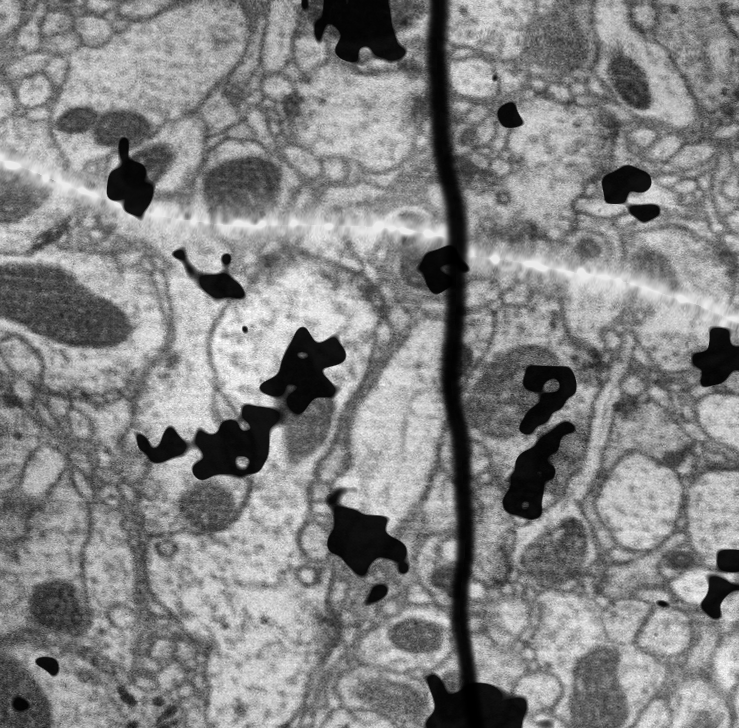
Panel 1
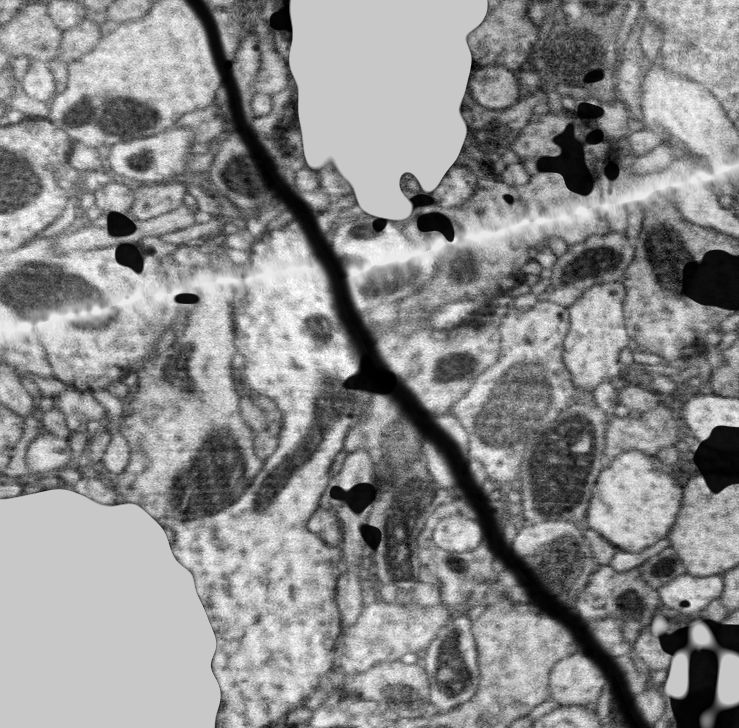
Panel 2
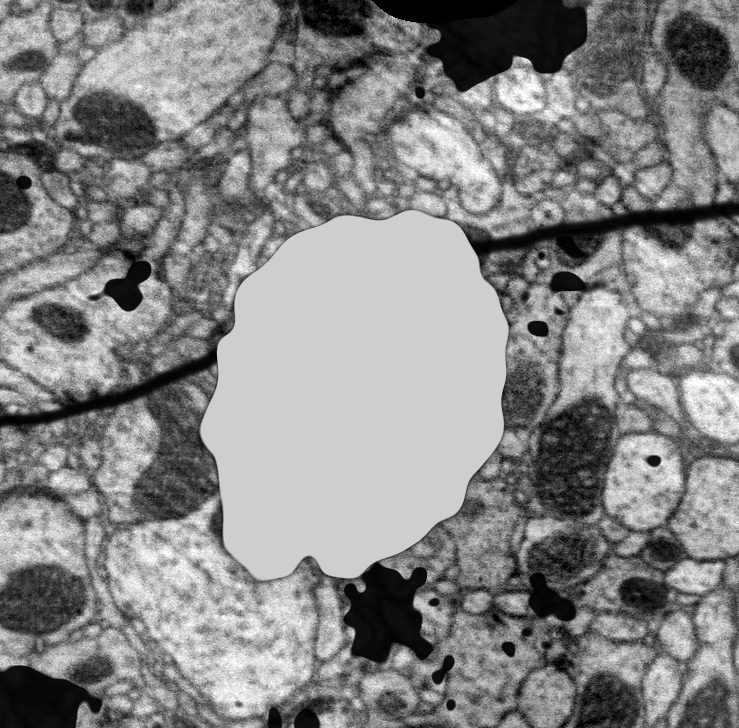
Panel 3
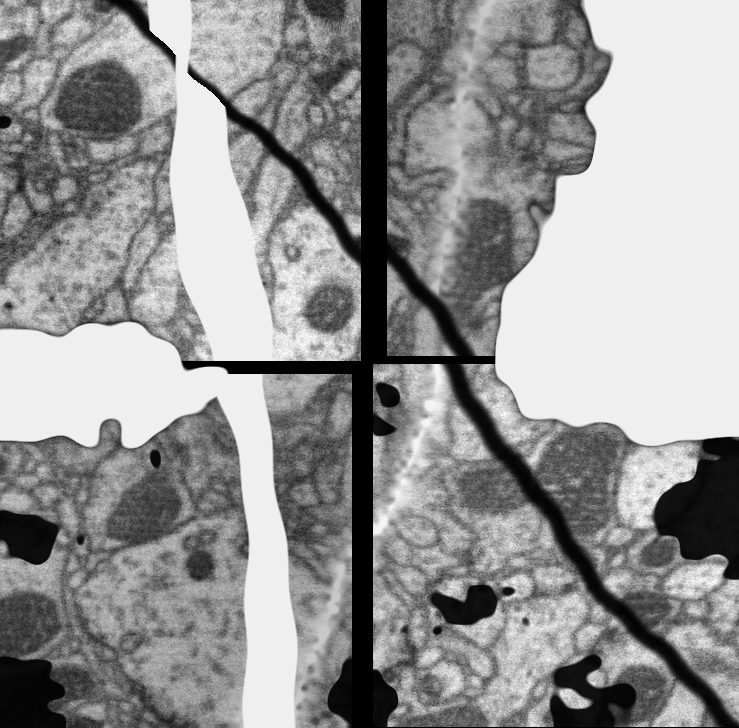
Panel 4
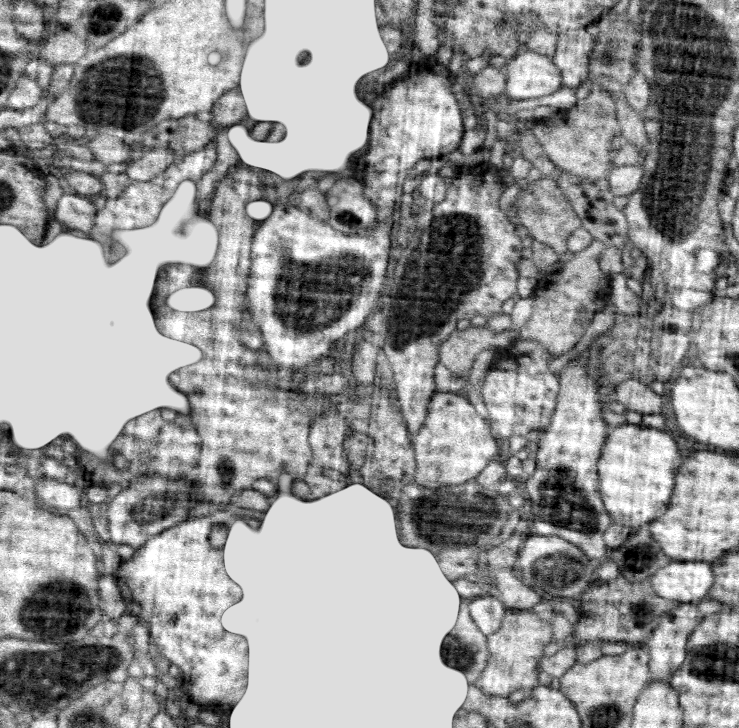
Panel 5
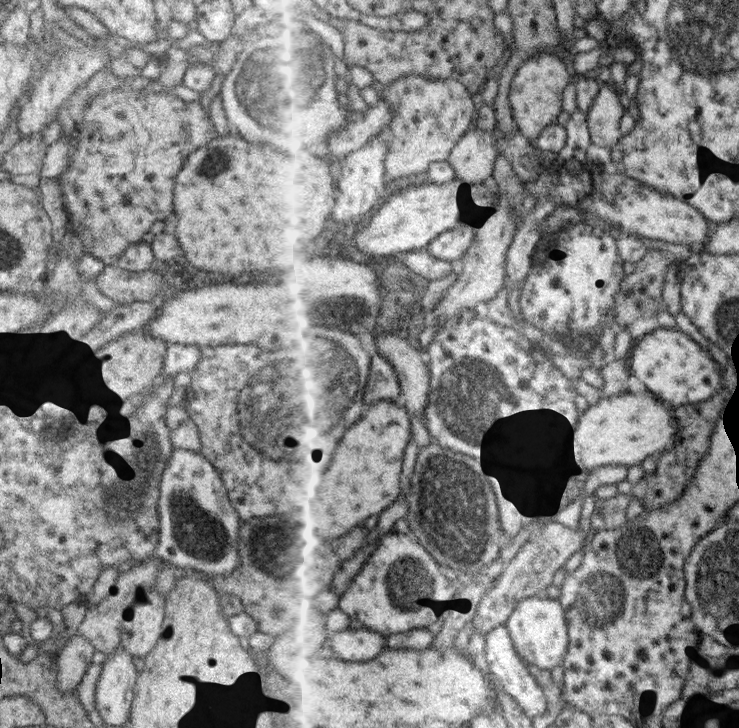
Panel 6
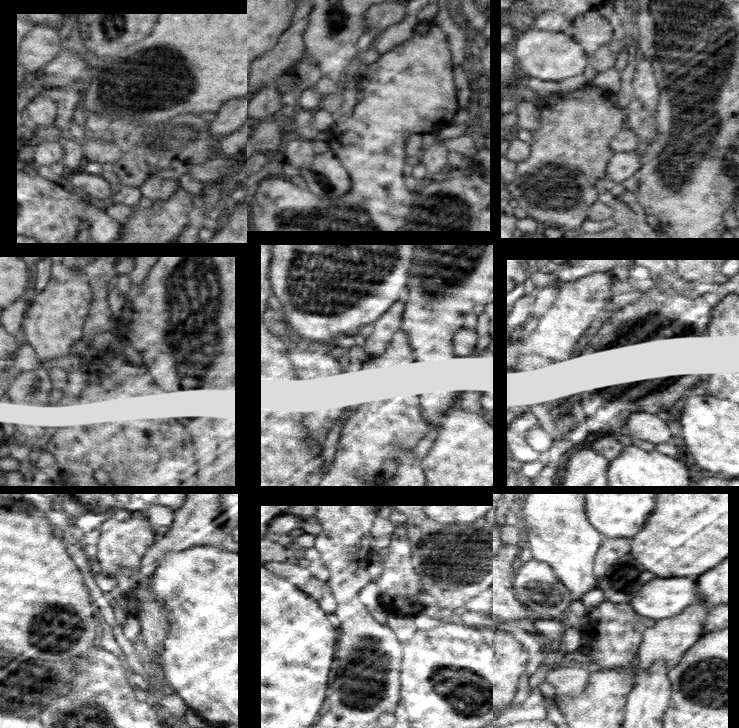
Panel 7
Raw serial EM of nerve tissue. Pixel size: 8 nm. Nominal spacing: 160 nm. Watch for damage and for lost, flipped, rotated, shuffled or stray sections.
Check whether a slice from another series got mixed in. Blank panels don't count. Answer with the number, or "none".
6

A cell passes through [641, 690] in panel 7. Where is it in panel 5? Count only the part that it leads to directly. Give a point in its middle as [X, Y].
[660, 716]

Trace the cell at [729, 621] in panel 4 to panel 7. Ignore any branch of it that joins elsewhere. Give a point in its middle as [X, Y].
[717, 587]

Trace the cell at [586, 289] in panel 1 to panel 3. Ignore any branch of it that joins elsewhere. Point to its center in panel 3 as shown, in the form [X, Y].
[569, 454]

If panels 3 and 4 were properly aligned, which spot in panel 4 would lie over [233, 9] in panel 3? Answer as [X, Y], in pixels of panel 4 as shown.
[231, 14]

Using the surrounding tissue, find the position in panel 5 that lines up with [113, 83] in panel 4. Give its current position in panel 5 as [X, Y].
[127, 89]

